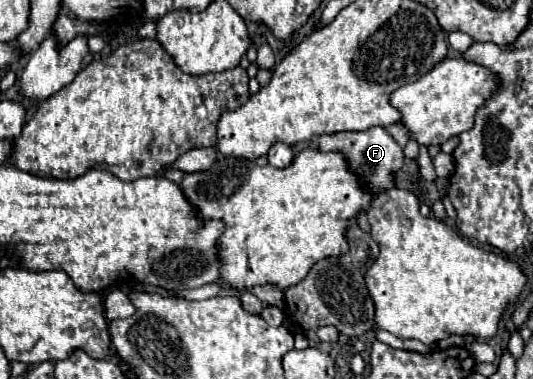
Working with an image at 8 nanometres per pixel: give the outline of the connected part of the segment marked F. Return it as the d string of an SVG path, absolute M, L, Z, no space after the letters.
M373 126L373 128L365 130L365 132L333 132L333 134L323 134L323 136L319 136L319 148L323 152L331 152L331 150L343 152L347 156L353 172L357 176L361 176L365 180L365 184L375 194L395 186L395 174L403 166L401 158L405 158L403 156L403 148L381 126Z

